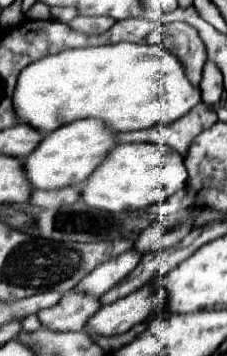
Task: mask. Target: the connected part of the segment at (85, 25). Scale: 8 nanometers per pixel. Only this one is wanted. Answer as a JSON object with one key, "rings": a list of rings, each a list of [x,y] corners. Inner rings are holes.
{"rings":[[[76,17],[68,23],[72,29],[80,31],[80,33],[86,33],[86,35],[98,35],[98,33],[104,33],[106,29],[110,29],[114,25],[114,19],[112,17]]]}

